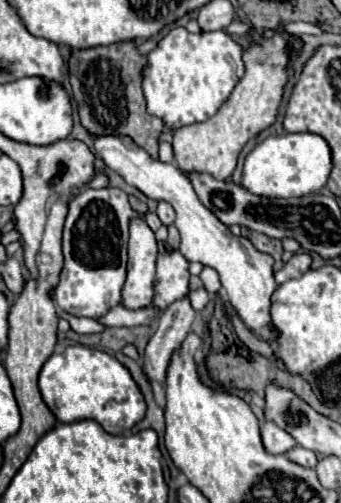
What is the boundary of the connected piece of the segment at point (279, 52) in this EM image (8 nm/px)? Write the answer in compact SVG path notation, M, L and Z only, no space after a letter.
M280 33L272 39L262 39L262 43L252 43L252 47L244 51L246 73L238 81L230 99L220 107L220 111L204 123L186 125L174 131L174 161L182 173L208 173L220 181L230 179L238 155L248 143L248 139L252 139L276 121L278 107L282 101L282 89L292 75L292 71L288 69L286 43L286 33Z

